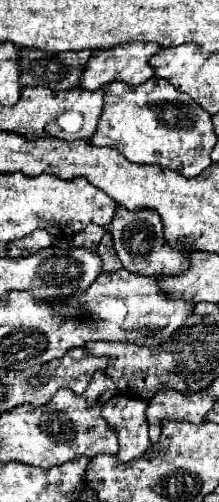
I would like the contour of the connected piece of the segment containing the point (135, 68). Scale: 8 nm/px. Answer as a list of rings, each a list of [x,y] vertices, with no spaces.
[[[122,43],[122,47],[110,47],[110,51],[94,51],[94,59],[86,63],[86,71],[82,73],[82,89],[96,91],[104,83],[122,81],[130,85],[140,85],[154,75],[154,69],[148,65],[148,59],[158,53],[162,47],[156,43]]]

